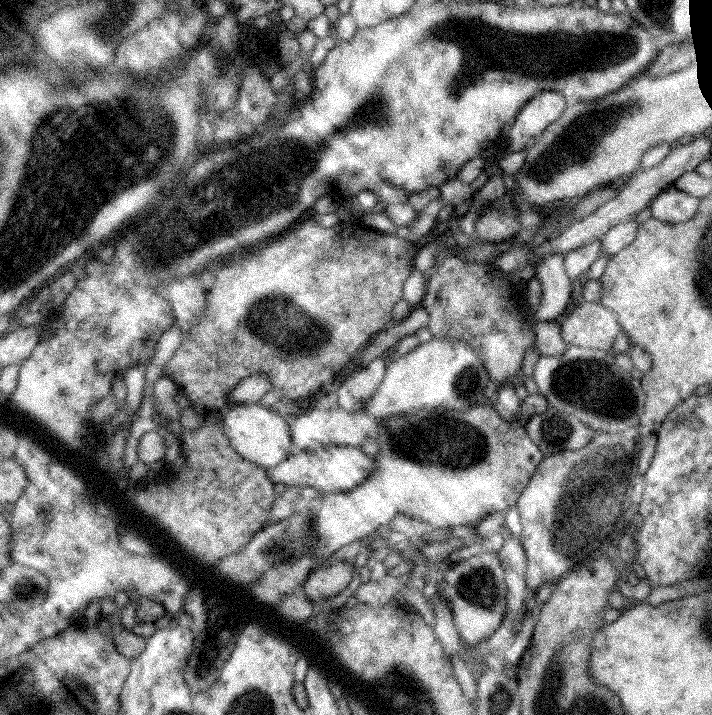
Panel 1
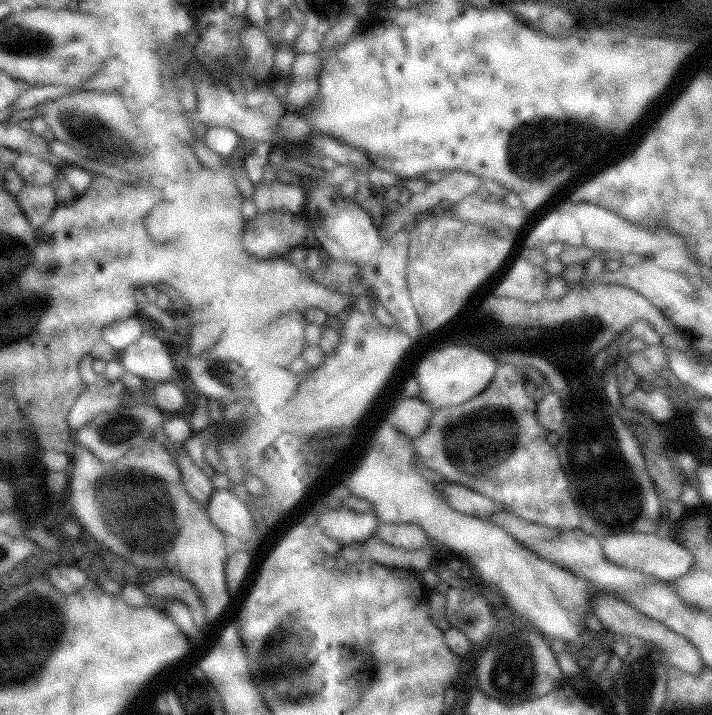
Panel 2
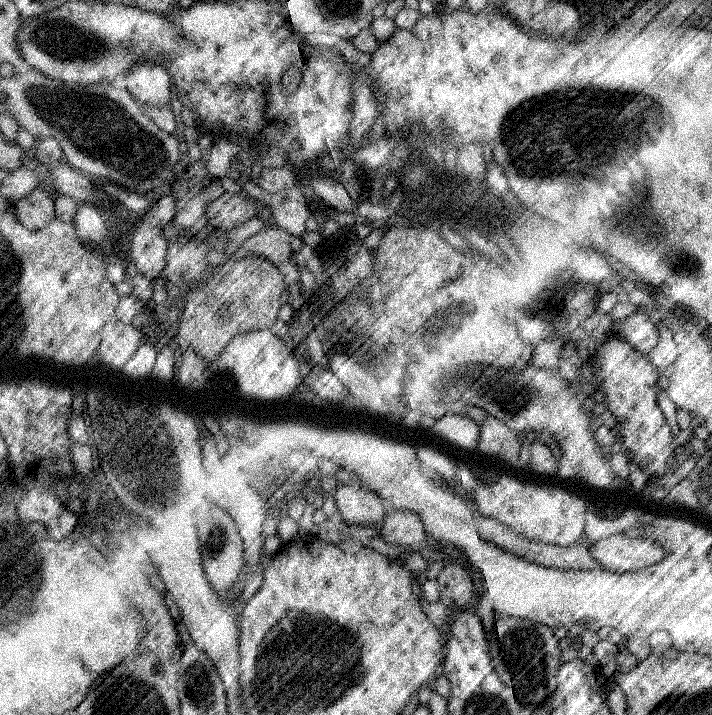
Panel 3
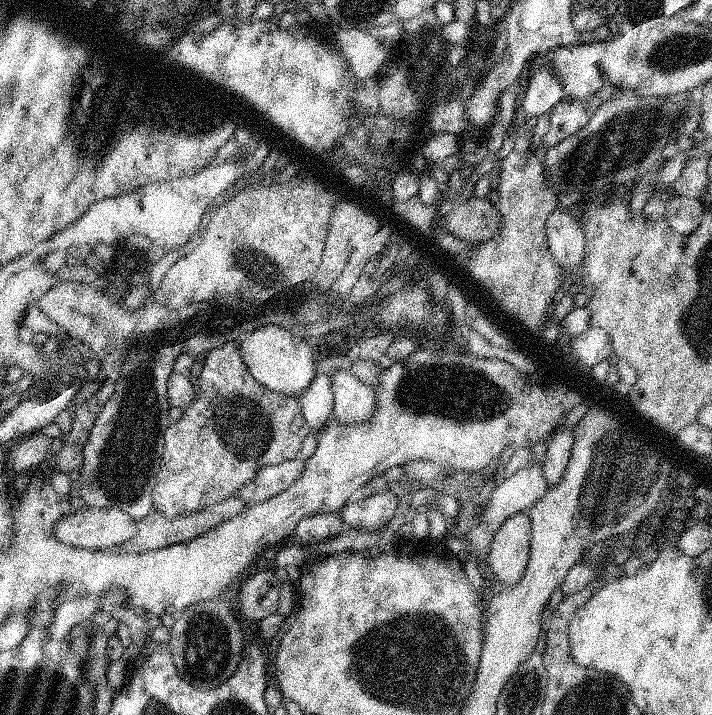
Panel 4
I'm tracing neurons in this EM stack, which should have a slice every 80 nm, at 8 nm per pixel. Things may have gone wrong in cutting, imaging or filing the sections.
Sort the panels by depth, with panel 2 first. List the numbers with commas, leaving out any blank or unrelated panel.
2, 4, 3, 1

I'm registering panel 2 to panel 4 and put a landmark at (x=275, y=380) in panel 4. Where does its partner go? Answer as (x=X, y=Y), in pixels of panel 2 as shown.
(x=448, y=401)

